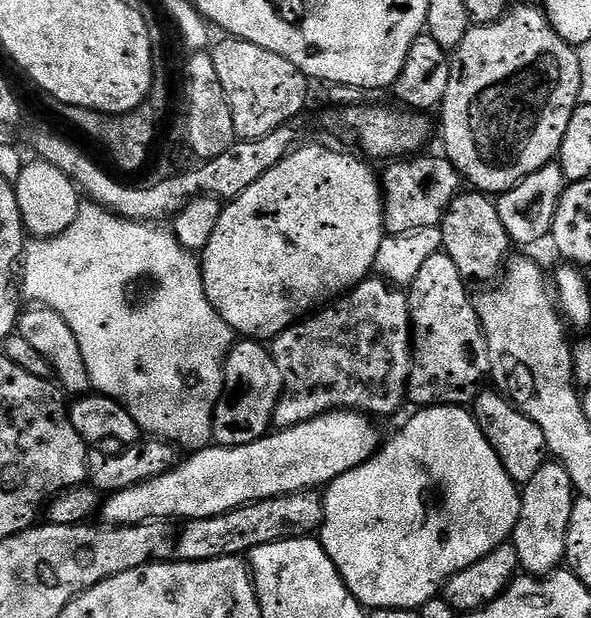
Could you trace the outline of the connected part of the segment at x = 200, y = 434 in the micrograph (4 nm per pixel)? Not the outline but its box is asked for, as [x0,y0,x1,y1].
[22,202,234,452]

